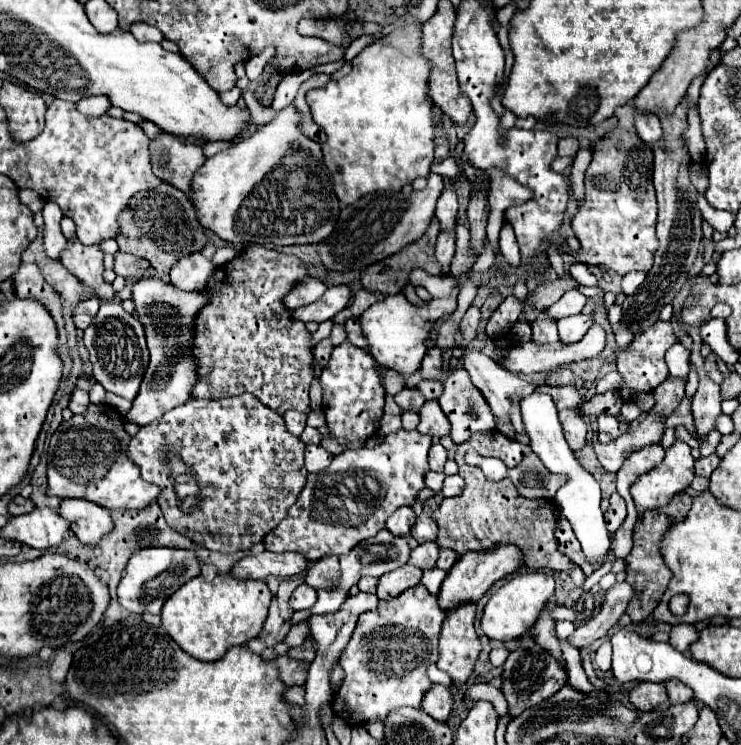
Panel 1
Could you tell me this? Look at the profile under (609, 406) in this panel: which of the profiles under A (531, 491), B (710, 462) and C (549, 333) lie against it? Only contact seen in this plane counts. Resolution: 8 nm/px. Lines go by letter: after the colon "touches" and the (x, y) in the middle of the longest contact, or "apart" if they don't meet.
A: apart
B: apart
C: apart

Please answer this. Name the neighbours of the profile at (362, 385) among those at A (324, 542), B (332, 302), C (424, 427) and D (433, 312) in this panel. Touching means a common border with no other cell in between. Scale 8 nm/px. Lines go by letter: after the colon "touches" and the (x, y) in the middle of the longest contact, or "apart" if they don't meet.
A: touches (348, 448)
B: apart
C: apart
D: touches (371, 355)

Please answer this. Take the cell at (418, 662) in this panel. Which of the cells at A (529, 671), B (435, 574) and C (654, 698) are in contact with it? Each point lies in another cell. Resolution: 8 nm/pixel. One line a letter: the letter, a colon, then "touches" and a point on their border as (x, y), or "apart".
A: apart
B: touches (428, 589)
C: apart

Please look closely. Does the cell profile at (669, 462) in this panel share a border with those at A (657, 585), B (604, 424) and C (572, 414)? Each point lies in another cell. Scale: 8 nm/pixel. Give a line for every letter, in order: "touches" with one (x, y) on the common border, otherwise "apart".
A: touches (646, 511)
B: apart
C: apart

